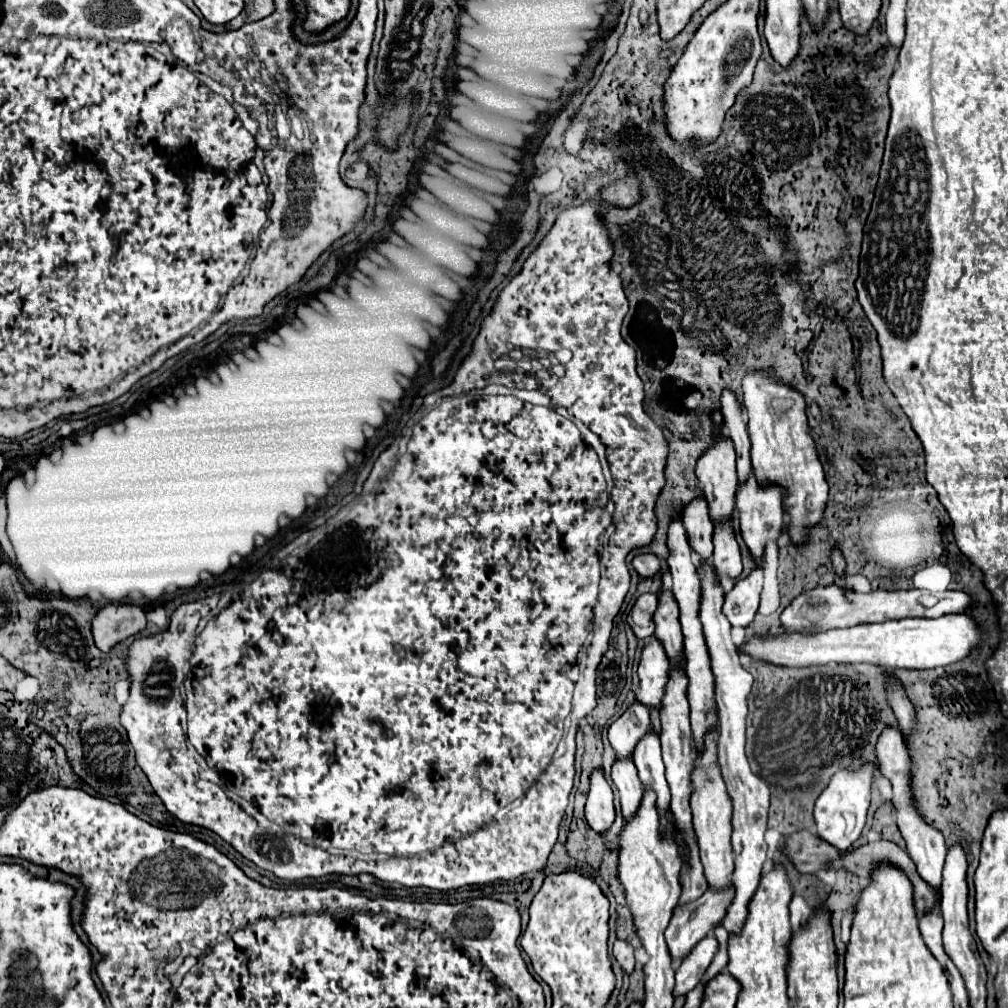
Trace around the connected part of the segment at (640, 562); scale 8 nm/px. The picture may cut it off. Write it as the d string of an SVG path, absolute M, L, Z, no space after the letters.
M647 553L647 555L637 555L637 557L633 559L633 567L635 567L635 571L639 573L639 577L647 579L647 577L653 577L653 575L659 573L661 563L659 563L659 559L657 559L655 555Z

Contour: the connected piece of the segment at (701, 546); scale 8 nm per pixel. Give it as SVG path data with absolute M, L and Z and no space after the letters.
M697 497L683 511L683 525L691 549L697 553L701 563L707 563L713 555L713 523L707 519L707 501Z

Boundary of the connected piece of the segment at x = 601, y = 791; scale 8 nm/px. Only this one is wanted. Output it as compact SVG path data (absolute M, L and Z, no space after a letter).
M595 771L591 775L591 791L585 805L585 815L593 831L607 833L609 827L615 821L615 809L613 809L613 791L609 783L603 777L603 771Z

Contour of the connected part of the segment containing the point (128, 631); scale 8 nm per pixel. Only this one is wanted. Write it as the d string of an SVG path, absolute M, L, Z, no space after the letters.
M107 603L91 621L95 645L107 653L121 639L143 631L145 623L145 611L139 605Z

